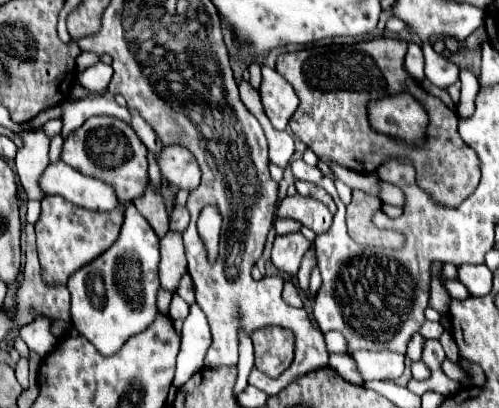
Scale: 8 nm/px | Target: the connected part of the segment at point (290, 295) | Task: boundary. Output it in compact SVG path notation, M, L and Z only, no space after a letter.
M285 279L285 289L283 289L283 299L287 305L293 305L293 307L301 307L301 297L299 297L299 291L295 287L295 283L291 279Z

